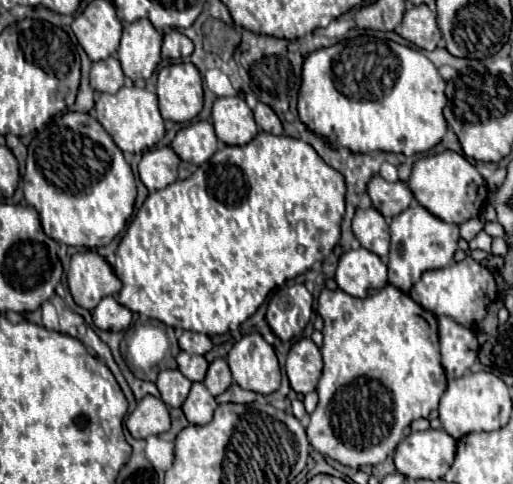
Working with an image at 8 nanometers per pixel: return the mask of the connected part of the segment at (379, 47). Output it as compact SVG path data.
M361 35L359 39L339 41L331 47L313 51L301 71L301 87L297 93L297 111L301 123L325 139L333 149L349 149L351 153L403 153L407 157L429 151L447 133L443 107L447 97L443 93L445 81L437 67L417 49L399 45L395 41Z

